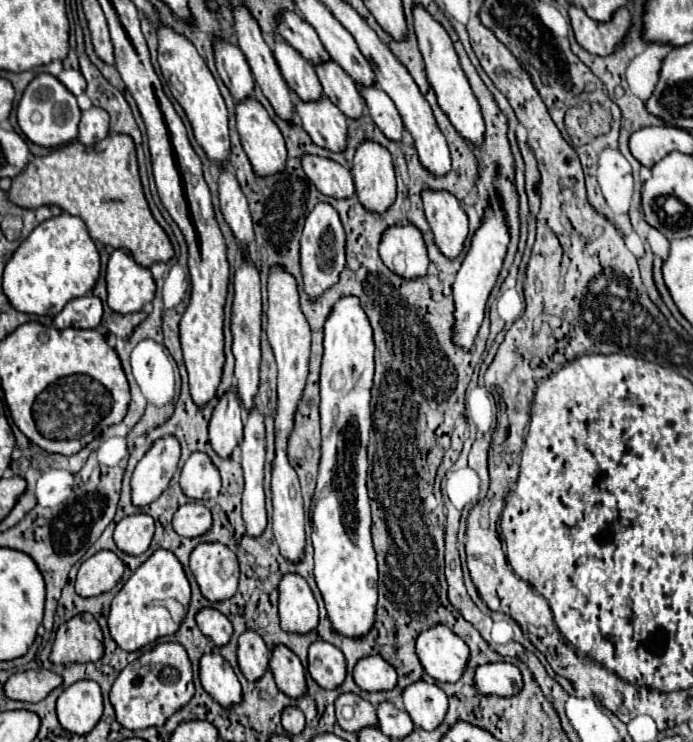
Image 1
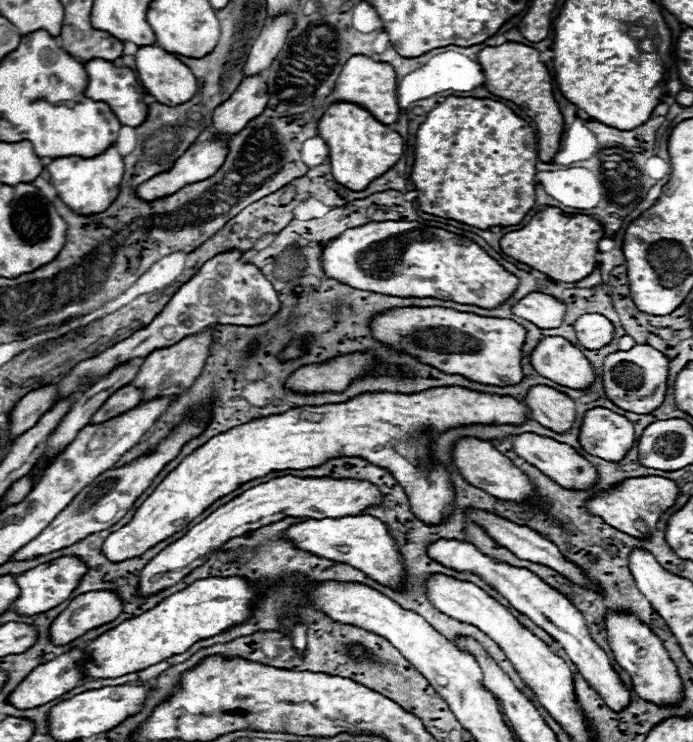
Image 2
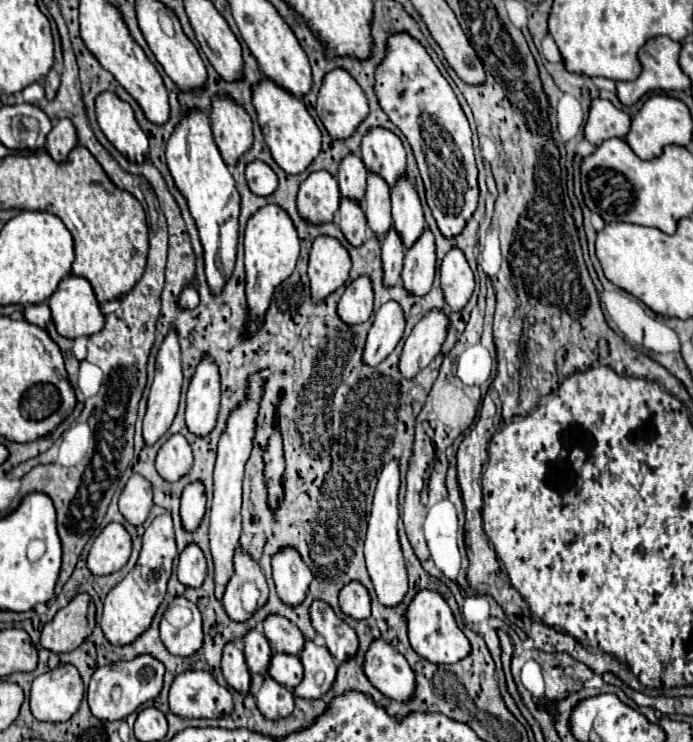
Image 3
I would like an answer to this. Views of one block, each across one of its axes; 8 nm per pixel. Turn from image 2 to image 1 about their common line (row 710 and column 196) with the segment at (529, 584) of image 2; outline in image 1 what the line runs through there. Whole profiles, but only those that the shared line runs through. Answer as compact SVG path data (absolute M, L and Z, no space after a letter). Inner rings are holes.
M204 608L196 614L196 622L202 630L204 636L208 636L216 646L226 646L234 628L232 628L232 622L220 614L218 610L214 608Z

